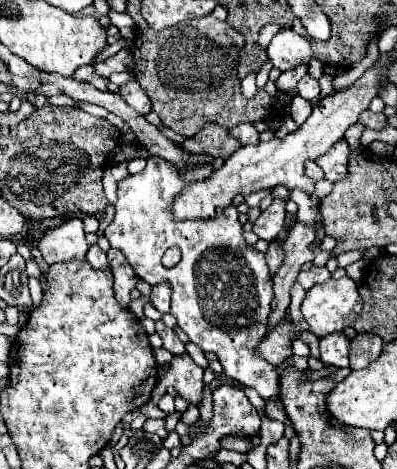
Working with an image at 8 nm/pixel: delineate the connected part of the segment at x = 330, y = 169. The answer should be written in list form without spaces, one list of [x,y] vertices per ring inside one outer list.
[[[343,139],[337,141],[325,155],[321,155],[317,159],[317,165],[325,171],[325,179],[329,179],[333,183],[341,181],[345,177],[347,163],[349,163],[349,147]]]

